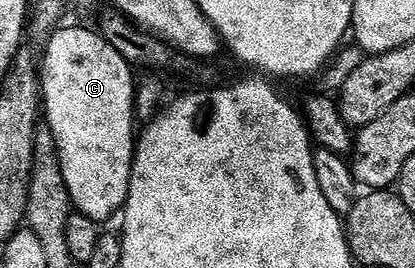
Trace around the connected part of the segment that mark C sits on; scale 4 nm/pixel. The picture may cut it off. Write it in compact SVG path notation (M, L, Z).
M79 26L56 30L47 41L47 49L41 59L41 106L45 111L46 129L55 138L65 188L69 188L72 207L100 224L106 223L106 218L114 214L116 217L127 205L129 196L131 166L135 162L137 145L137 78L131 75L131 70L132 63L126 62L121 52L103 39L102 33L95 31L94 34Z

